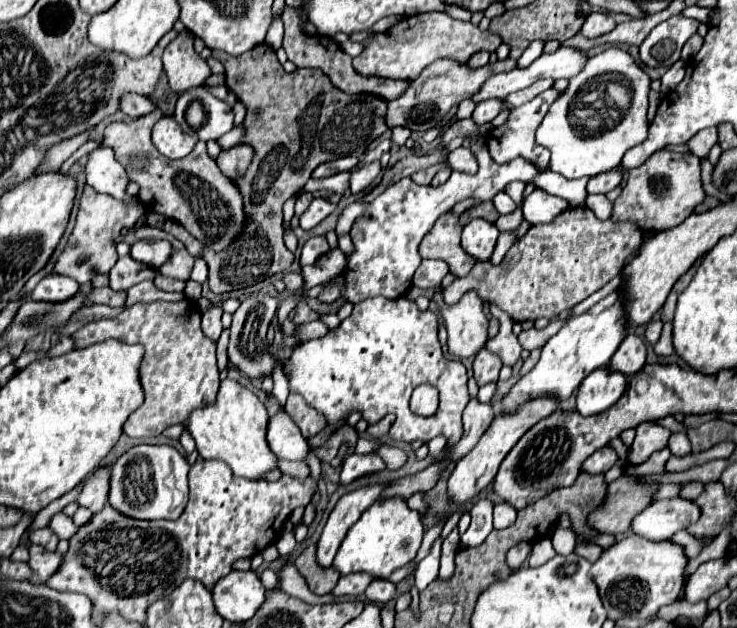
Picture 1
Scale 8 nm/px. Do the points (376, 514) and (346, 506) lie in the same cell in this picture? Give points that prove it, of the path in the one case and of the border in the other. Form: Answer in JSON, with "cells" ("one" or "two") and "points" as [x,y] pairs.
{"cells":"two","points":[[333,564],[335,555],[343,539],[347,536],[349,529],[361,518],[365,509],[368,509],[375,501],[380,499]]}

